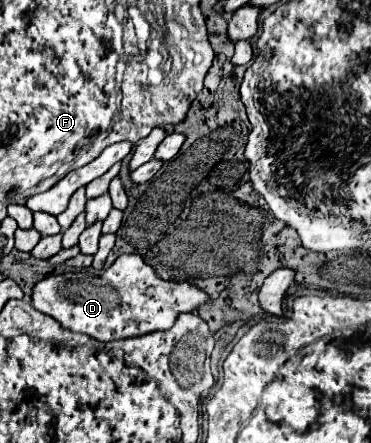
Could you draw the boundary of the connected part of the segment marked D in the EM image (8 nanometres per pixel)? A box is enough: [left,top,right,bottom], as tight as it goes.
[31,254,211,342]

